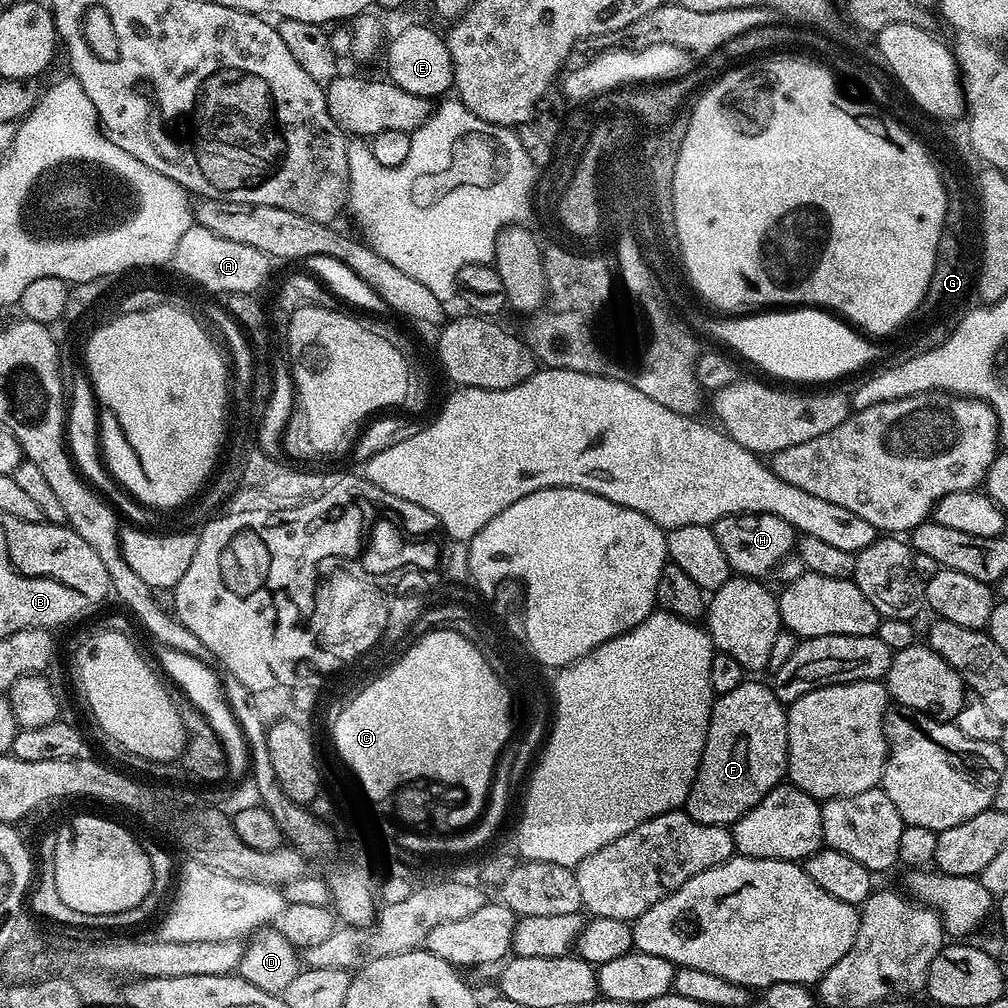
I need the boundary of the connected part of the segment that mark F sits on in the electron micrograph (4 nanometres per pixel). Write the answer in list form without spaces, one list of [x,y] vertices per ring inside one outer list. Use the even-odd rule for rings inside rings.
[[[745,678],[730,694],[716,696],[708,723],[700,769],[683,811],[694,822],[730,826],[746,810],[758,806],[788,770],[788,713],[767,683]]]

